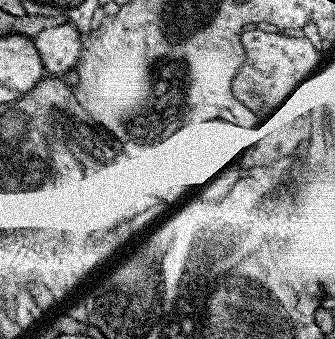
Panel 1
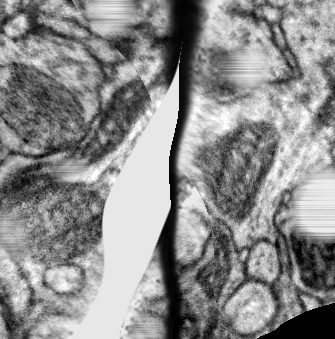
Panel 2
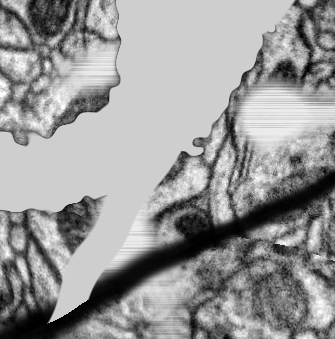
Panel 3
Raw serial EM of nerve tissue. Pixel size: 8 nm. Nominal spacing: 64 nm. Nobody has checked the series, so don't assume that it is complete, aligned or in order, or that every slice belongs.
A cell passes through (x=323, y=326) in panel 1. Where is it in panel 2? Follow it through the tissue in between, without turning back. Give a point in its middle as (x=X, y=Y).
(x=17, y=26)

